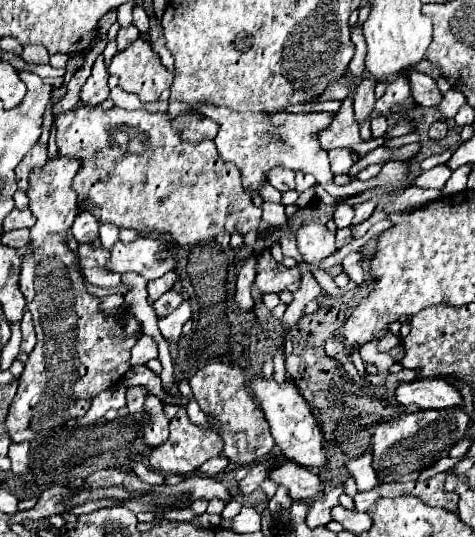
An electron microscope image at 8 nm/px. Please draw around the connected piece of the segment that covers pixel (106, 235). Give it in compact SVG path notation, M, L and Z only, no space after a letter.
M100 223L100 241L104 249L112 249L112 245L118 241L118 227L110 225L110 223Z

